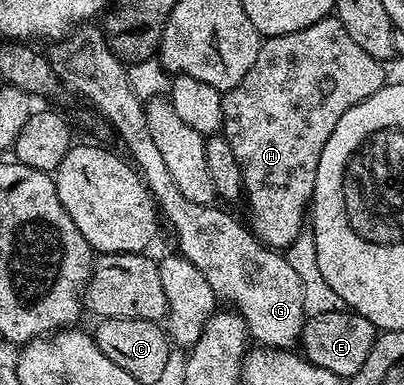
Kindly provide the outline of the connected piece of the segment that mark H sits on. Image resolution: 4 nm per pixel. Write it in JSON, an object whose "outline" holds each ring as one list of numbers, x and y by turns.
{"outline":[[330,16,299,32,265,38,259,48,259,56,255,56,255,64,251,64,251,72,247,72,235,88,224,91,223,133,243,172,243,202,249,205,249,214,253,217,251,229,266,246,287,248,295,236,301,234,313,200,323,144,327,144,331,132,335,132,335,124,339,124,339,116,343,116,347,108,355,108,355,104,386,85,387,77,381,66,384,66,382,59,363,52,363,48,351,40,341,21]]}

